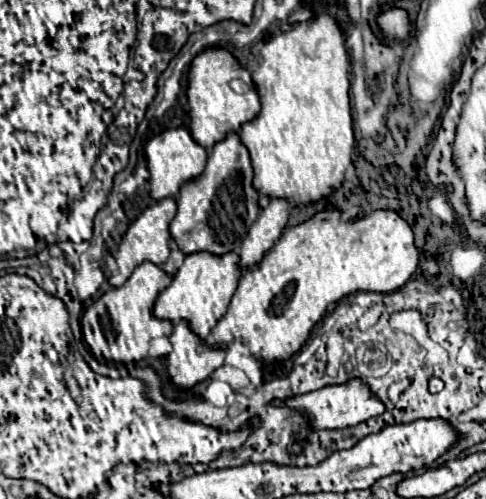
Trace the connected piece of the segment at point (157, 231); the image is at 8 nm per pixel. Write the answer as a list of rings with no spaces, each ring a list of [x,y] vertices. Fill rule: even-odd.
[[[162,199],[160,203],[154,203],[146,211],[142,211],[142,215],[128,227],[128,231],[124,233],[120,245],[114,251],[114,259],[116,259],[116,265],[118,265],[118,273],[108,277],[108,283],[112,287],[120,287],[132,275],[132,271],[138,265],[142,265],[144,261],[152,261],[156,265],[166,263],[166,259],[170,255],[170,249],[168,249],[168,239],[170,239],[168,225],[174,219],[174,215],[176,215],[176,201],[174,199]]]

